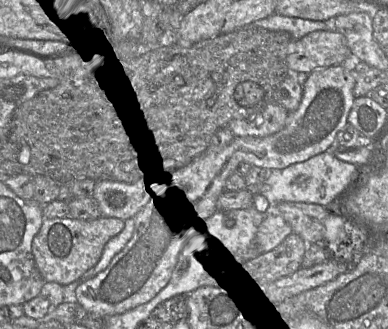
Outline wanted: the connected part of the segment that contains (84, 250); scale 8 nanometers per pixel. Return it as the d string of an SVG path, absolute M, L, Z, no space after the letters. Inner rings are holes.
M69 217L44 219L32 241L32 254L41 276L45 282L62 286L76 281L98 263L106 243L124 227L125 222L114 217L100 217L92 221Z

